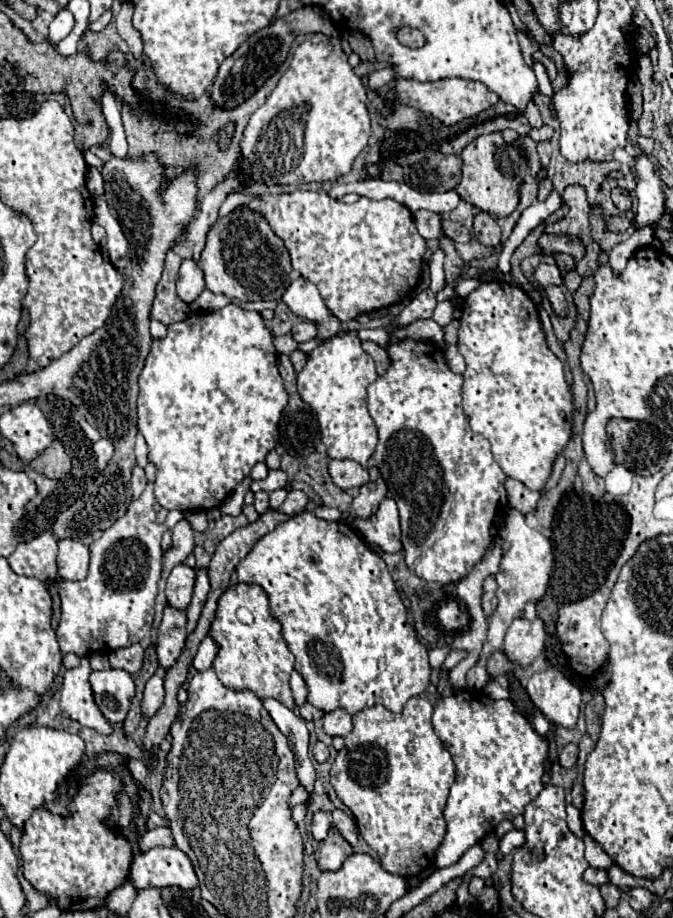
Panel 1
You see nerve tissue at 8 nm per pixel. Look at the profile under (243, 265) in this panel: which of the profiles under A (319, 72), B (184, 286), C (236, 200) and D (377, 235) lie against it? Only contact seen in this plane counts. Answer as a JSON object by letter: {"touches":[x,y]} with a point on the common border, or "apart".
{"A":{"touches":[206,236]},"B":{"touches":[203,273]},"C":{"touches":[231,211]},"D":{"touches":[274,233]}}

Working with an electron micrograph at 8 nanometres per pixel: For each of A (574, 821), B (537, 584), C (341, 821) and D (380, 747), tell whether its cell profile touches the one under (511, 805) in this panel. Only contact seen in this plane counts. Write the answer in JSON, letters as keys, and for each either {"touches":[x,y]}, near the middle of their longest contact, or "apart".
{"A":"apart","B":{"touches":[474,689]},"C":"apart","D":{"touches":[445,804]}}

